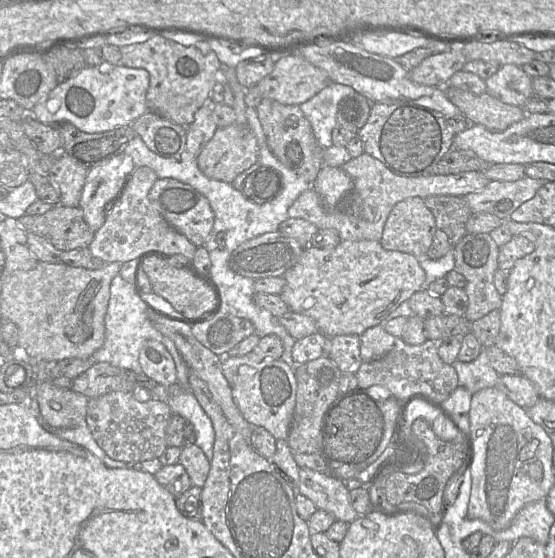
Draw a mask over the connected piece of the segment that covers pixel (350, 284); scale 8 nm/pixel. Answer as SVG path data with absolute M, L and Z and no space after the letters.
M342 240L333 248L305 247L297 263L284 275L285 286L280 293L290 311L312 318L318 332L327 337L362 335L367 329L381 324L404 301L422 289L426 274L415 256L382 247L379 241Z

